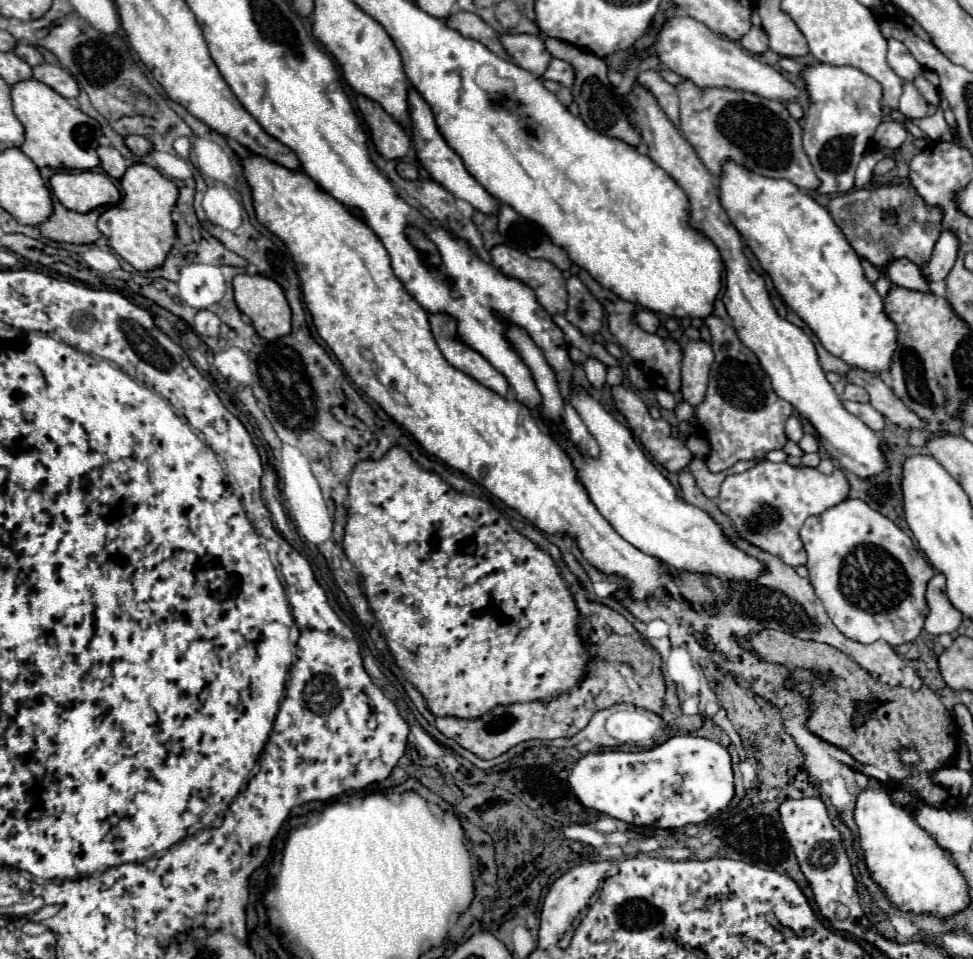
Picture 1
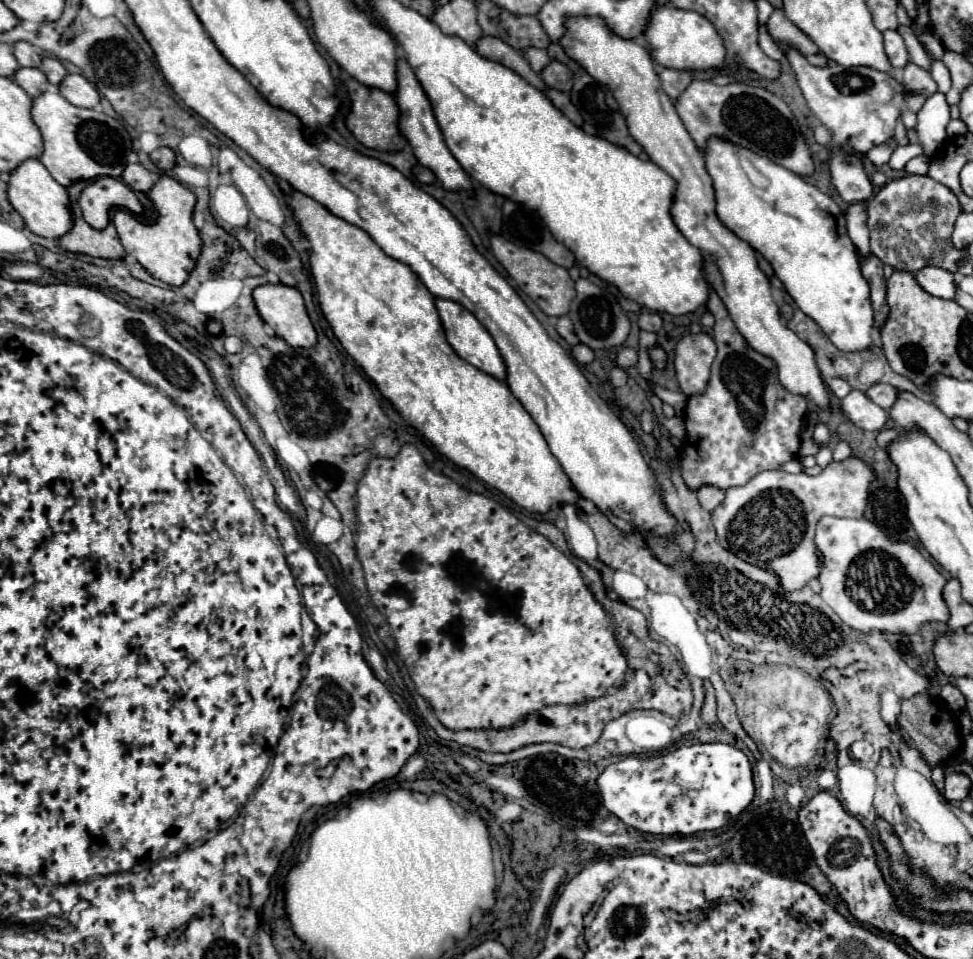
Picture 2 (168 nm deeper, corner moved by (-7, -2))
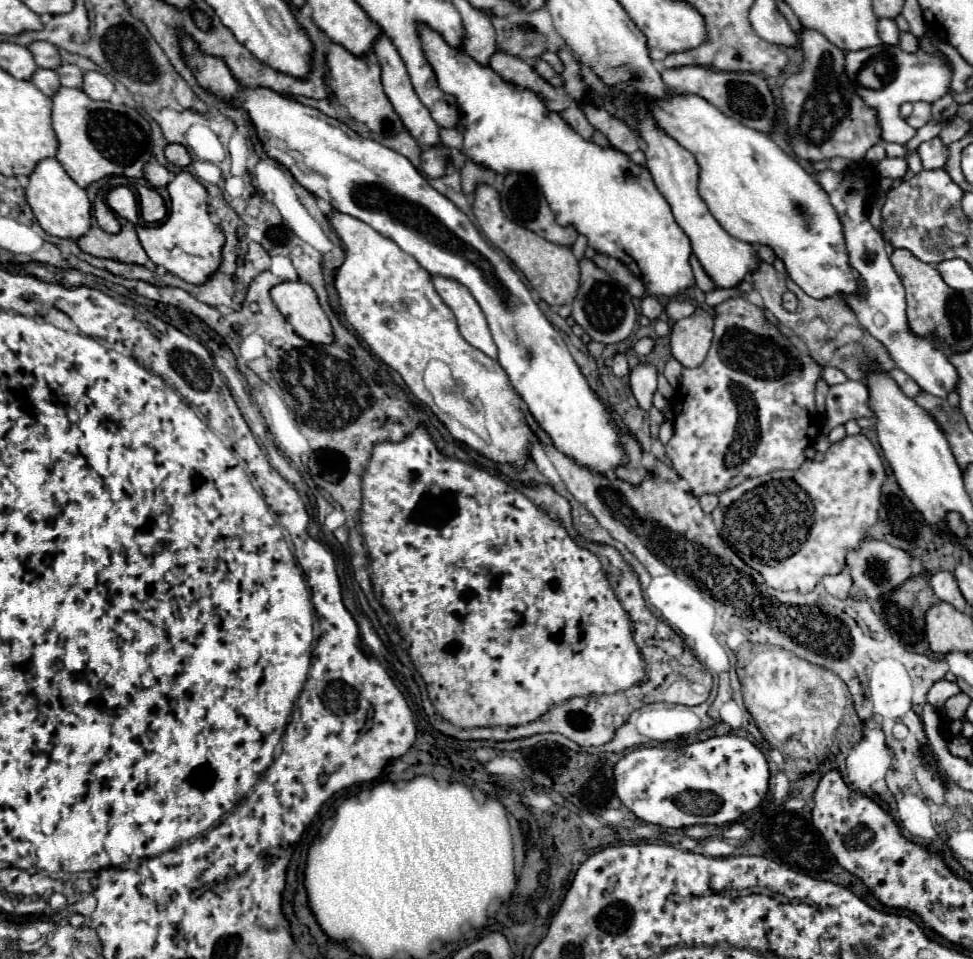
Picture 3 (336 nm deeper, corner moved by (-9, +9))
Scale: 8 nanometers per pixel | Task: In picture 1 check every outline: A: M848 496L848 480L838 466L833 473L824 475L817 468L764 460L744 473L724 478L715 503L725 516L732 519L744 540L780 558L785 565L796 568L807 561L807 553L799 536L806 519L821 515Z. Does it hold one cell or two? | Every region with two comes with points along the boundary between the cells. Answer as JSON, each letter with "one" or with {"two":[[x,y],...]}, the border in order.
{"A":"one"}

